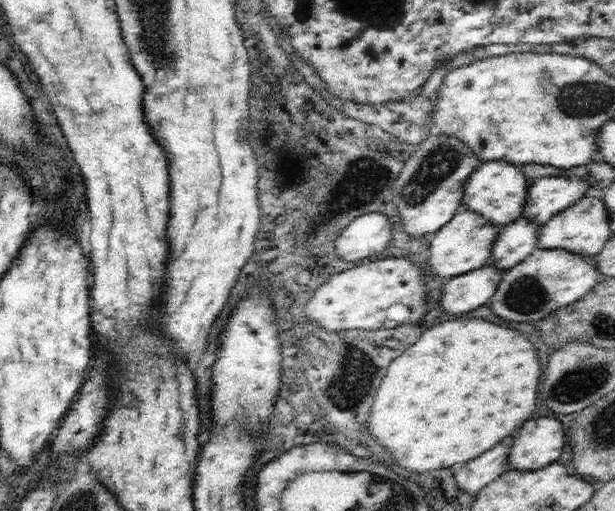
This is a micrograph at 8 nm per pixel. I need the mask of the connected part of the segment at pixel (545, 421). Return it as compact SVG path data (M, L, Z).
M551 417L528 420L511 442L508 466L516 470L538 470L560 458L564 441L562 423Z

